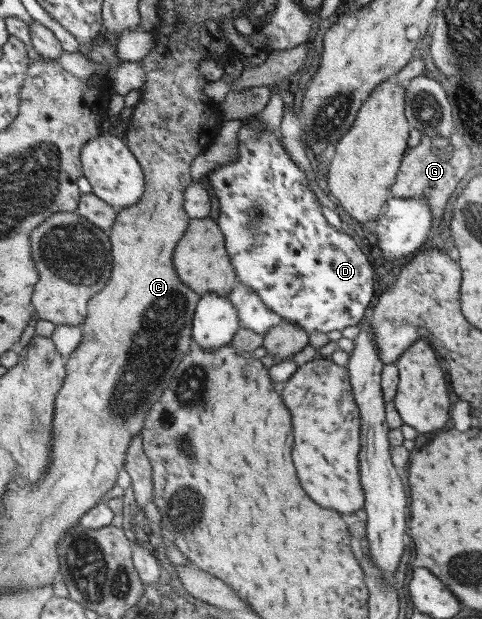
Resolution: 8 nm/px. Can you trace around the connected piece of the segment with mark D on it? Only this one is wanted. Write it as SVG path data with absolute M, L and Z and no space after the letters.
M259 114L241 120L243 127L239 133L239 159L235 163L225 164L209 173L211 187L215 197L219 201L219 216L217 222L223 234L226 236L226 245L232 258L232 263L237 269L238 277L247 286L253 287L262 298L262 301L269 306L272 311L279 313L285 320L285 324L300 324L308 334L313 330L321 332L331 332L331 330L343 330L347 326L357 326L363 318L368 318L367 308L375 296L375 284L373 284L373 266L365 252L359 248L359 244L349 236L349 232L335 230L327 218L321 212L323 202L320 202L319 194L316 194L315 187L309 182L308 175L293 161L293 156L289 155L288 148L285 148L282 131L273 131L273 128L265 127L265 123L259 121Z

